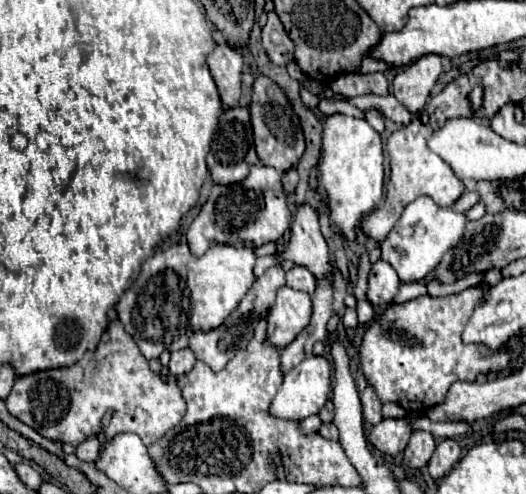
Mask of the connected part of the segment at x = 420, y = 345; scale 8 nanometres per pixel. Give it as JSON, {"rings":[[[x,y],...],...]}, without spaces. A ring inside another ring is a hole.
{"rings":[[[474,286],[466,288],[460,294],[444,296],[444,298],[430,298],[430,296],[420,296],[414,298],[406,304],[394,304],[388,310],[384,310],[380,316],[376,316],[368,330],[364,332],[362,344],[360,344],[360,370],[364,372],[368,384],[374,388],[378,394],[380,402],[396,402],[402,406],[408,414],[410,412],[426,412],[428,408],[444,402],[446,392],[452,382],[456,380],[468,380],[472,382],[478,372],[498,372],[502,368],[510,366],[510,354],[508,350],[498,350],[492,352],[486,346],[480,344],[462,344],[460,336],[462,330],[476,306],[476,302],[482,300],[486,292],[486,286]]]}

